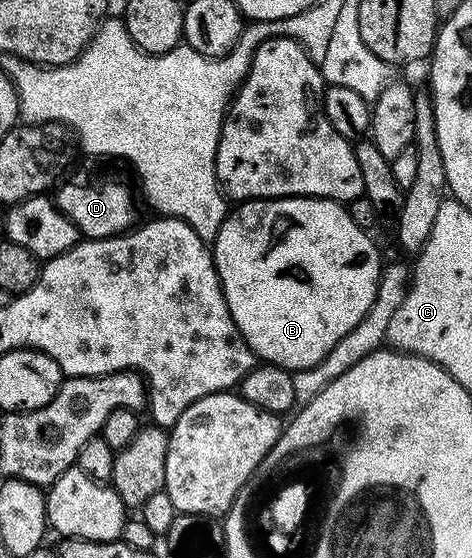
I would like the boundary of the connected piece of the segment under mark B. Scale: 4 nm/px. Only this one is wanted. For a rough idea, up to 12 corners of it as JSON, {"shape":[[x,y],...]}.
{"shape":[[336,199],[247,200],[211,242],[258,361],[327,358],[383,261]]}

